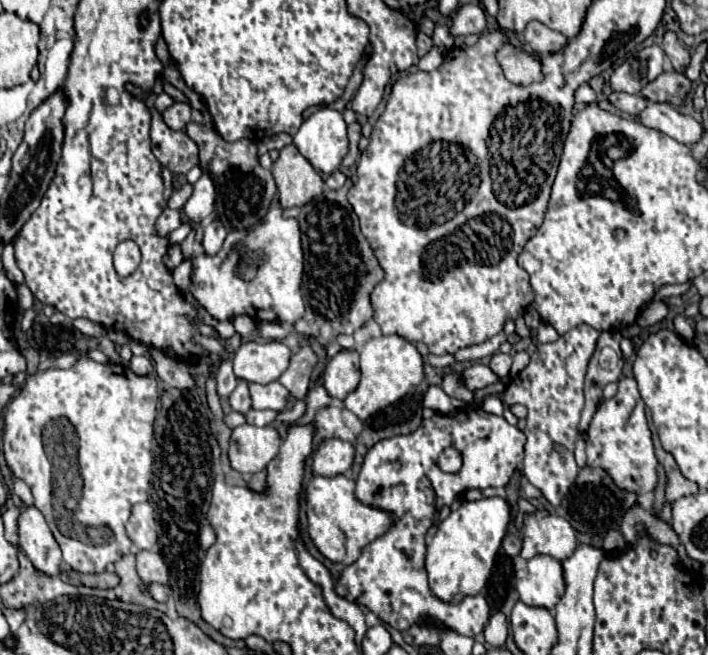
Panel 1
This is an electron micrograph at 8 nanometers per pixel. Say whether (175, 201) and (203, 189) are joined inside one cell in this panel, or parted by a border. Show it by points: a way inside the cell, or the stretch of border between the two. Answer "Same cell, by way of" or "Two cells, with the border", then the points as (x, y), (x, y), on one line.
Two cells, with the border (180, 211), (182, 209), (182, 206), (184, 206), (184, 204), (188, 201), (188, 198), (190, 198), (190, 196), (192, 195), (192, 184)

